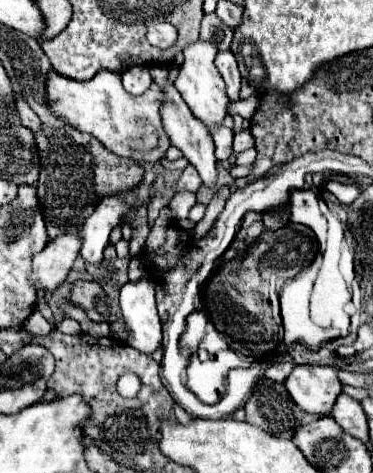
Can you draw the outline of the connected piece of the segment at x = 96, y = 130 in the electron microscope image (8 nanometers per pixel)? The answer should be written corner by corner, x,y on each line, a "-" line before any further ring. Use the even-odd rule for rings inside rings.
49,71
47,73
47,83
45,83
45,91
47,91
47,103
53,111
55,117
63,119
65,123
69,123
71,127
75,127
81,133
89,133
95,139
99,139
111,153
119,155
119,157
131,157
135,161
149,161
155,163
159,161
167,147
169,147
169,139
163,131
161,125
161,117
159,117
159,107
161,107
161,99
163,93
157,85
149,87
143,95
135,97
131,93
127,93
121,85
121,75
115,71
99,71
93,79
89,81
75,81
75,79
67,79
63,75
59,75
57,71
-
141,121
149,121
157,131
159,131
159,145
151,151
133,151
127,145
129,137
135,137

